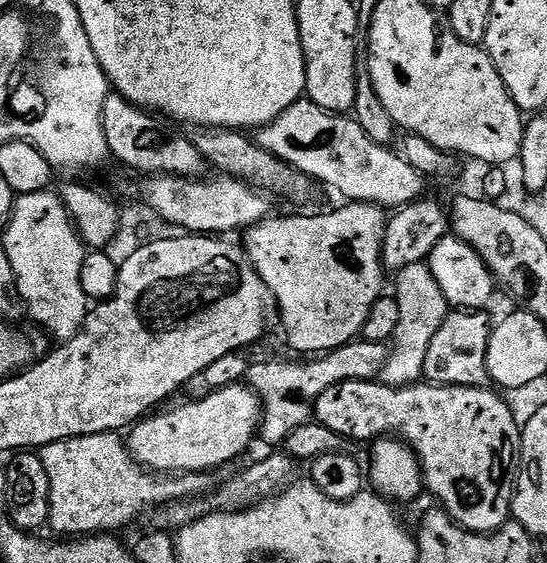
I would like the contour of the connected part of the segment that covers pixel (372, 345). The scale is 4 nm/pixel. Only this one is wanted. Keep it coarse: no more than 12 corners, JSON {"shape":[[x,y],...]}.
{"shape":[[355,340],[302,362],[251,361],[270,448],[314,418],[341,382],[377,379],[385,342]]}

